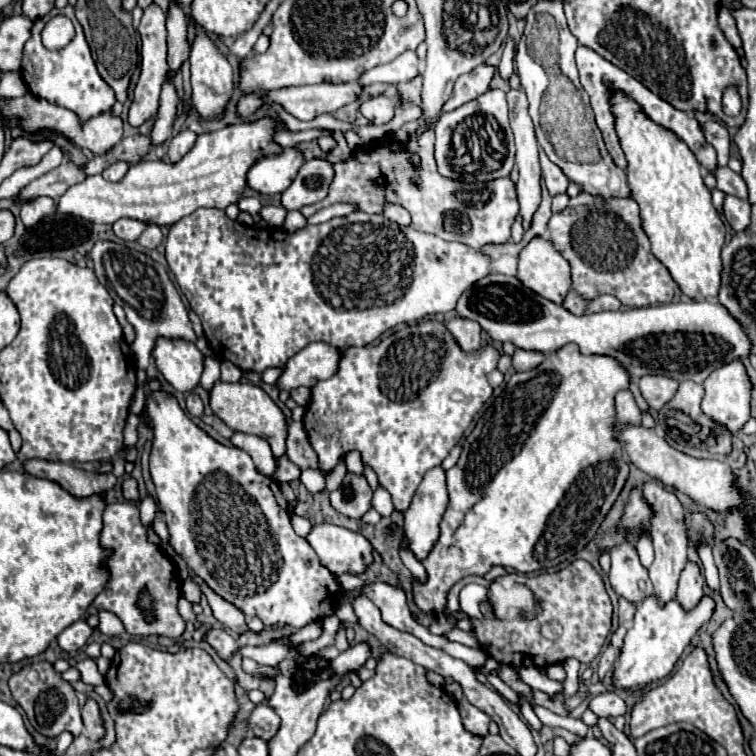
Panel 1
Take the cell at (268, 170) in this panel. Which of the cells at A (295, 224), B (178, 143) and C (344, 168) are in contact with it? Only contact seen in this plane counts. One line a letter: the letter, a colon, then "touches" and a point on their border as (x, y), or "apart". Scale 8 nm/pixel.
A: apart
B: apart
C: apart

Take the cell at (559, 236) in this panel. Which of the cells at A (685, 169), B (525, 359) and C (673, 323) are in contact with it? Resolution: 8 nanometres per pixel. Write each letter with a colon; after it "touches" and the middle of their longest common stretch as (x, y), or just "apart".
A: touches (650, 243)
B: apart
C: touches (641, 307)

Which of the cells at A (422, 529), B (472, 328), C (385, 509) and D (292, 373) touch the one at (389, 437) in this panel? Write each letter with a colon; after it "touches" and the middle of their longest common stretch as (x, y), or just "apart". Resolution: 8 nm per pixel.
A: touches (418, 485)
B: touches (457, 340)
C: touches (390, 495)
D: touches (334, 373)

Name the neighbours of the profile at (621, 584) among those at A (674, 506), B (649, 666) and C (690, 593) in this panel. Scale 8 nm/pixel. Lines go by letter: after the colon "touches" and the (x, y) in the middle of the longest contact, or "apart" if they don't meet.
A: touches (650, 580)
B: touches (643, 599)
C: apart

